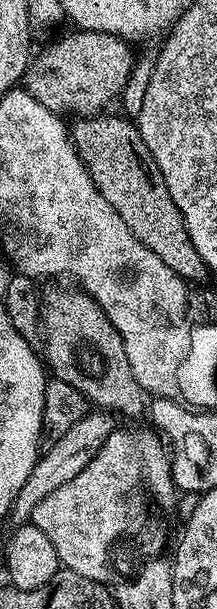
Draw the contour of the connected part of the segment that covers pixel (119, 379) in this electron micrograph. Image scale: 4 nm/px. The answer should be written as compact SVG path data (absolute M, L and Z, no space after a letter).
M68 286L72 288L48 288L43 289L42 299L40 302L40 322L42 325L42 341L44 340L44 352L42 348L42 356L46 361L47 367L50 369L51 375L62 382L70 382L70 386L74 386L74 390L78 390L88 400L89 405L95 406L97 409L103 410L109 414L117 414L121 412L124 416L140 416L146 412L146 393L143 388L138 386L138 382L134 378L134 370L130 370L130 362L126 362L126 350L122 346L120 335L110 322L110 318L98 306L98 302L94 302L94 298L90 298L88 293L76 286Z

